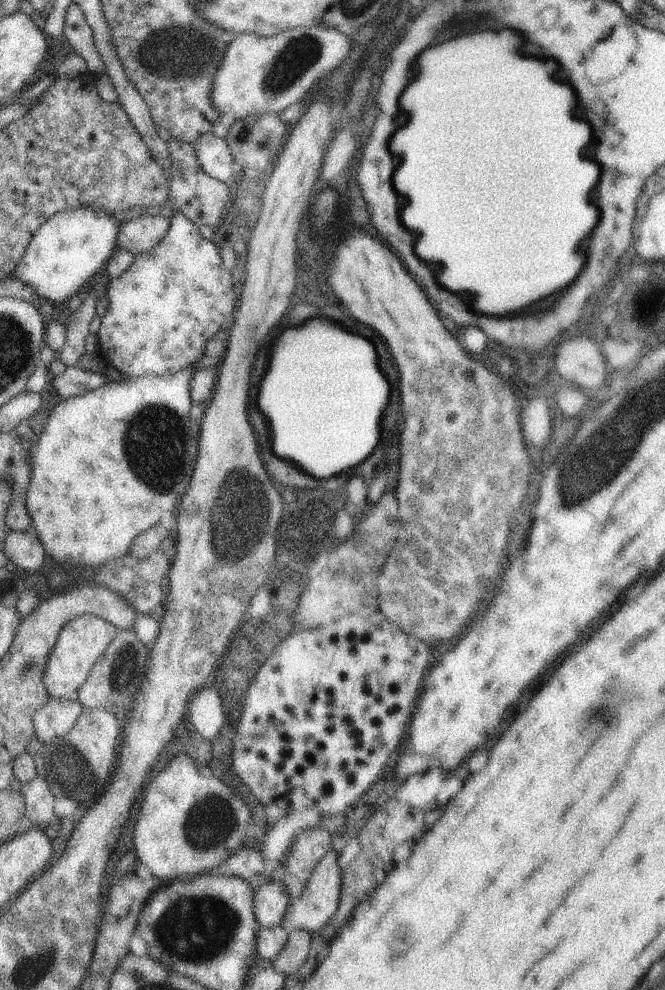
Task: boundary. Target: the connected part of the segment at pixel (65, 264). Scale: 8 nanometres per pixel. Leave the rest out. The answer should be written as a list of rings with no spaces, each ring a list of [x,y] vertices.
[[[78,206],[60,211],[36,231],[13,274],[36,292],[39,303],[50,300],[56,308],[61,308],[73,295],[86,290],[93,276],[106,266],[116,249],[119,228],[119,222],[102,208]]]

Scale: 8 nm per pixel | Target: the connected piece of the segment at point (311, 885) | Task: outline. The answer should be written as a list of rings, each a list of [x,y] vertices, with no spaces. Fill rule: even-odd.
[[[333,850],[328,852],[312,871],[310,882],[305,886],[300,898],[294,904],[290,903],[282,920],[282,926],[287,930],[305,930],[314,936],[327,926],[337,909],[341,893],[341,872],[344,870],[339,867],[337,861],[339,854]]]

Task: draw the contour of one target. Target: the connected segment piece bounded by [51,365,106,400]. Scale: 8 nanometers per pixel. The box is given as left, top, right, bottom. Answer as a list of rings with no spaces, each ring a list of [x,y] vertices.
[[[78,365],[66,367],[62,374],[52,376],[51,379],[55,392],[63,400],[86,394],[100,385],[106,384],[105,377],[102,374],[88,372]]]

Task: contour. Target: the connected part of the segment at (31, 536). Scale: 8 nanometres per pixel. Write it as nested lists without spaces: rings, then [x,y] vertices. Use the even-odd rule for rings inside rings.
[[[32,528],[26,531],[10,531],[5,543],[4,543],[4,555],[8,558],[8,561],[12,561],[17,565],[23,572],[28,572],[28,574],[36,573],[43,567],[43,562],[46,558],[46,554],[38,536],[36,536]]]

